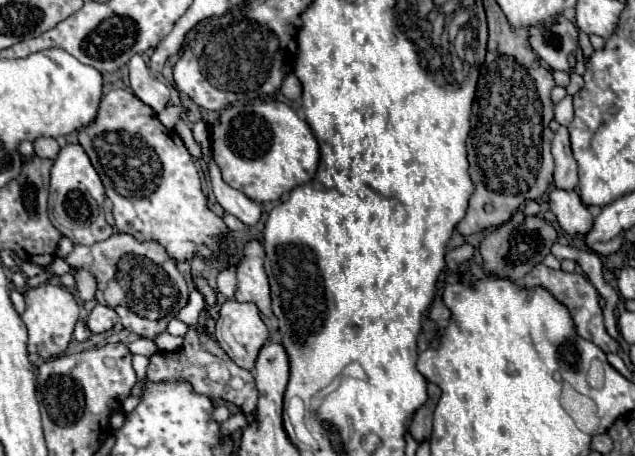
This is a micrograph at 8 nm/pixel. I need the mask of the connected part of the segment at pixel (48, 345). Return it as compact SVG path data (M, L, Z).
M42 284L42 286L30 288L24 294L24 300L26 300L26 312L22 314L22 320L28 328L28 352L40 354L46 360L64 352L72 338L72 332L80 314L80 306L76 298L66 288Z

